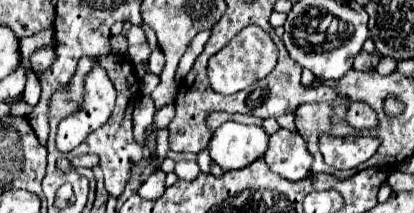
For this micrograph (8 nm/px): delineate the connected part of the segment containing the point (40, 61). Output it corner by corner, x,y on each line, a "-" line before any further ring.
53,47
39,49
37,53
31,55
31,67
37,75
41,75
45,69
49,69
49,65
53,65
53,59
55,59
55,49

